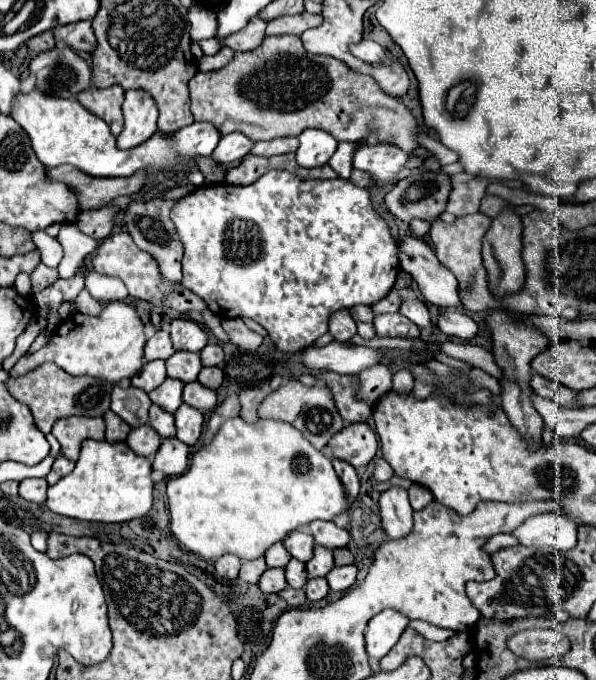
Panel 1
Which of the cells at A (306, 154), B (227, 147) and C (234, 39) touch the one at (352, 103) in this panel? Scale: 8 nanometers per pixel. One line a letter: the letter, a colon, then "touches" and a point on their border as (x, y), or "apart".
A: touches (322, 130)
B: touches (240, 132)
C: touches (252, 49)

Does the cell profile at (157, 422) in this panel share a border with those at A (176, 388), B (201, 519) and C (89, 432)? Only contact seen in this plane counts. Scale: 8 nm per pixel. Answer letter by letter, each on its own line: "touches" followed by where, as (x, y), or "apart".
A: touches (161, 409)
B: apart
C: apart

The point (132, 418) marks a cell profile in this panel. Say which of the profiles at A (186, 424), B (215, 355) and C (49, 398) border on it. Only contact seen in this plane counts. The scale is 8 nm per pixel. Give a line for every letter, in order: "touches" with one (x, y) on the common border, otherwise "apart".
A: apart
B: apart
C: touches (110, 397)

